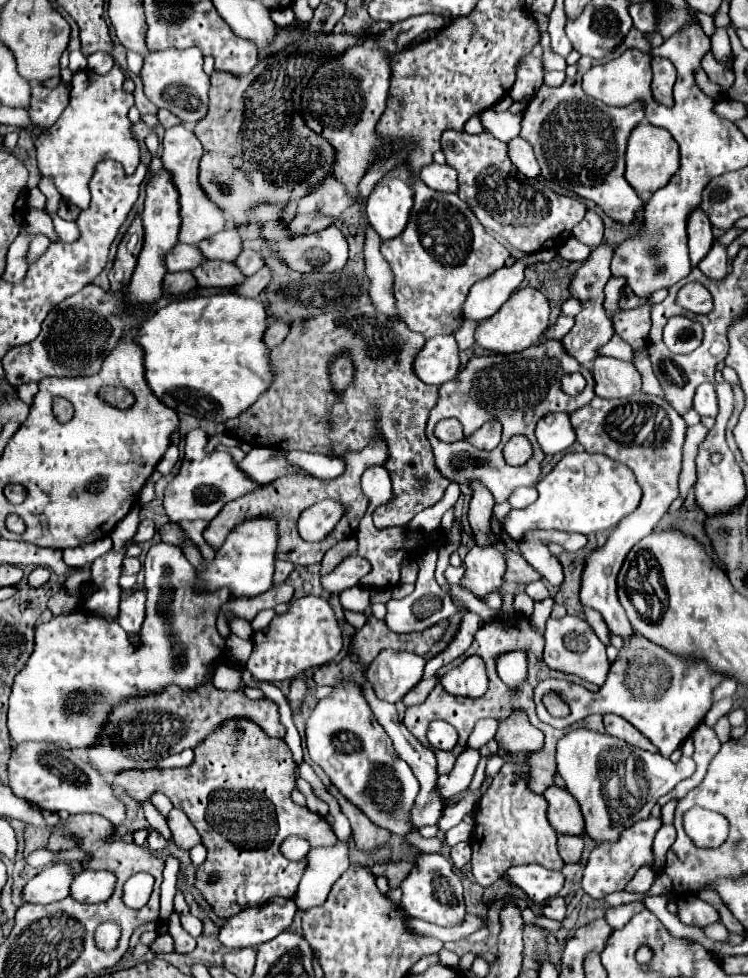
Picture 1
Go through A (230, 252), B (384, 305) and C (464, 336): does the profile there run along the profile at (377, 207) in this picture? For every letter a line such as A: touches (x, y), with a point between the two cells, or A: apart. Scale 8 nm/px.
A: apart
B: touches (374, 230)
C: apart

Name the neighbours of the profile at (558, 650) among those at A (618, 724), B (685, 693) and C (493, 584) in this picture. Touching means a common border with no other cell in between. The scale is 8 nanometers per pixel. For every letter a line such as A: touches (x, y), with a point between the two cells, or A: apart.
A: apart
B: touches (606, 675)
C: apart

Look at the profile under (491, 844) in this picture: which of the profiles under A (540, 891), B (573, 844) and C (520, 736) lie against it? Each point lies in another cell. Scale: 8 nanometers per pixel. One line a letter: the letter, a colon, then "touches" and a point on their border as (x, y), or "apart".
A: touches (534, 864)
B: touches (558, 850)
C: touches (513, 756)

